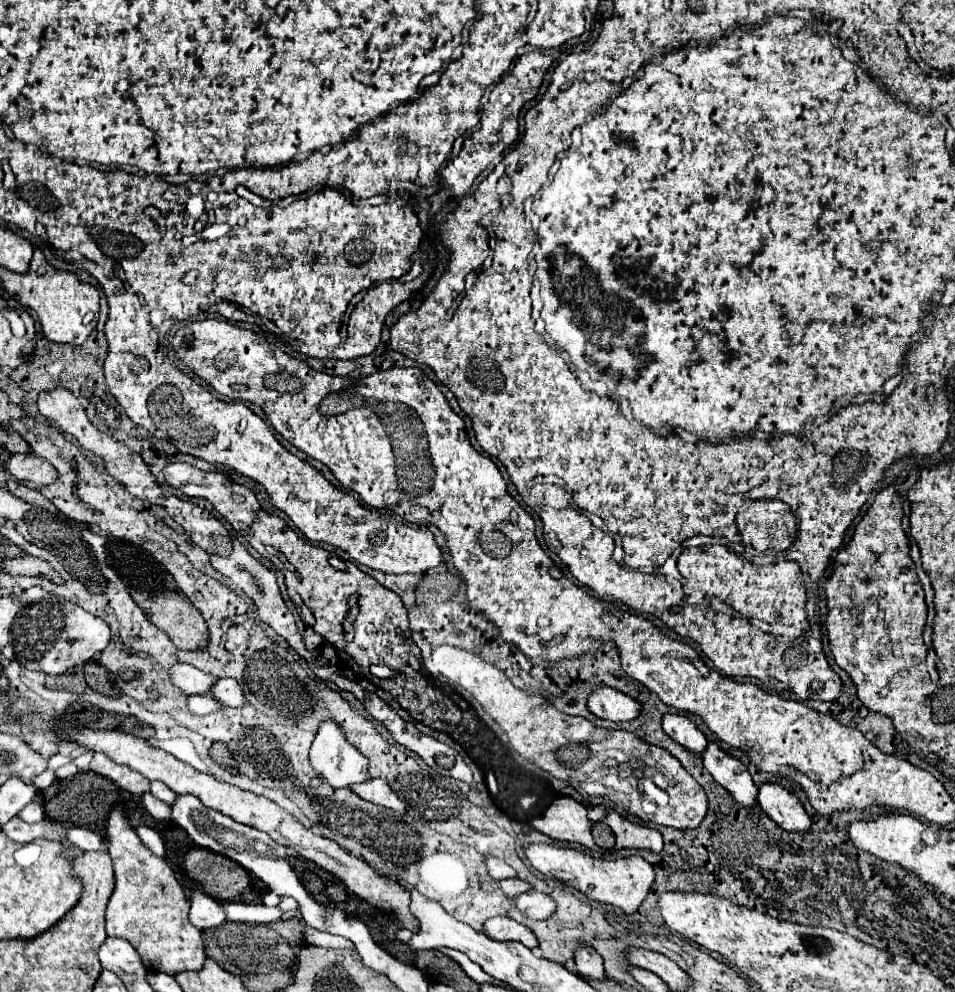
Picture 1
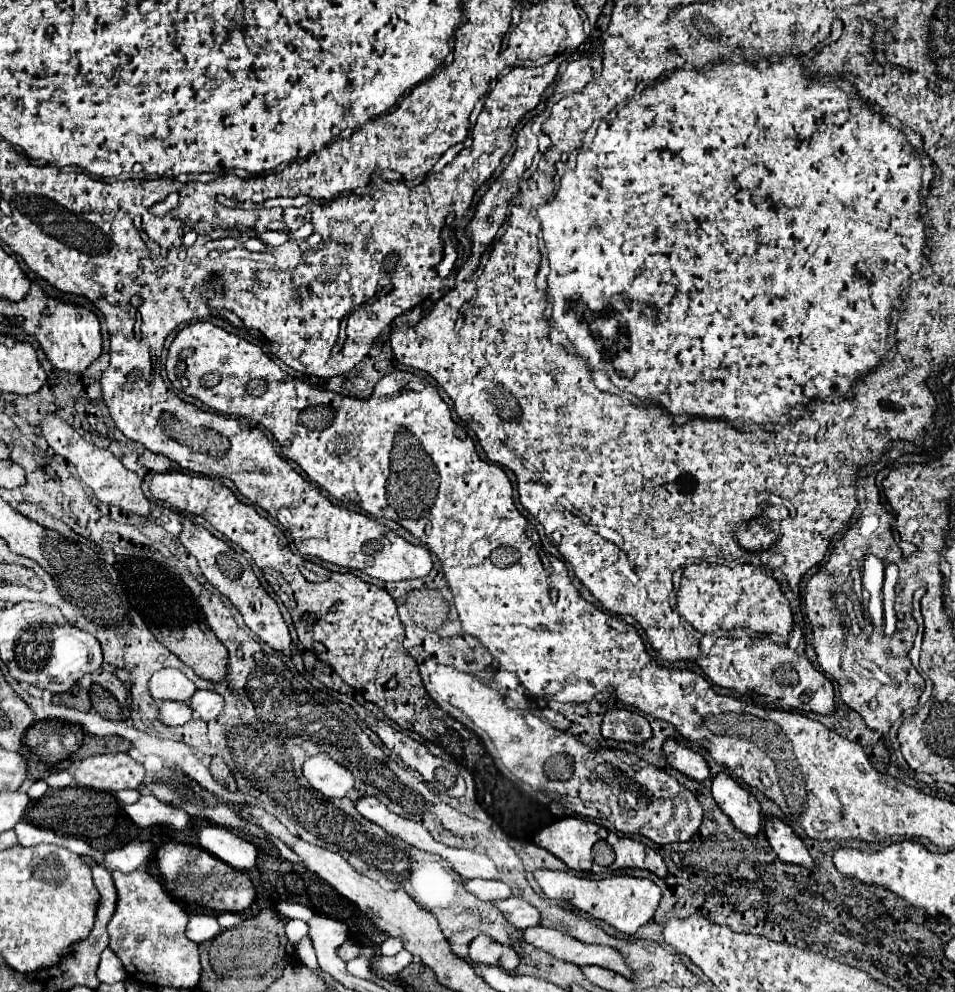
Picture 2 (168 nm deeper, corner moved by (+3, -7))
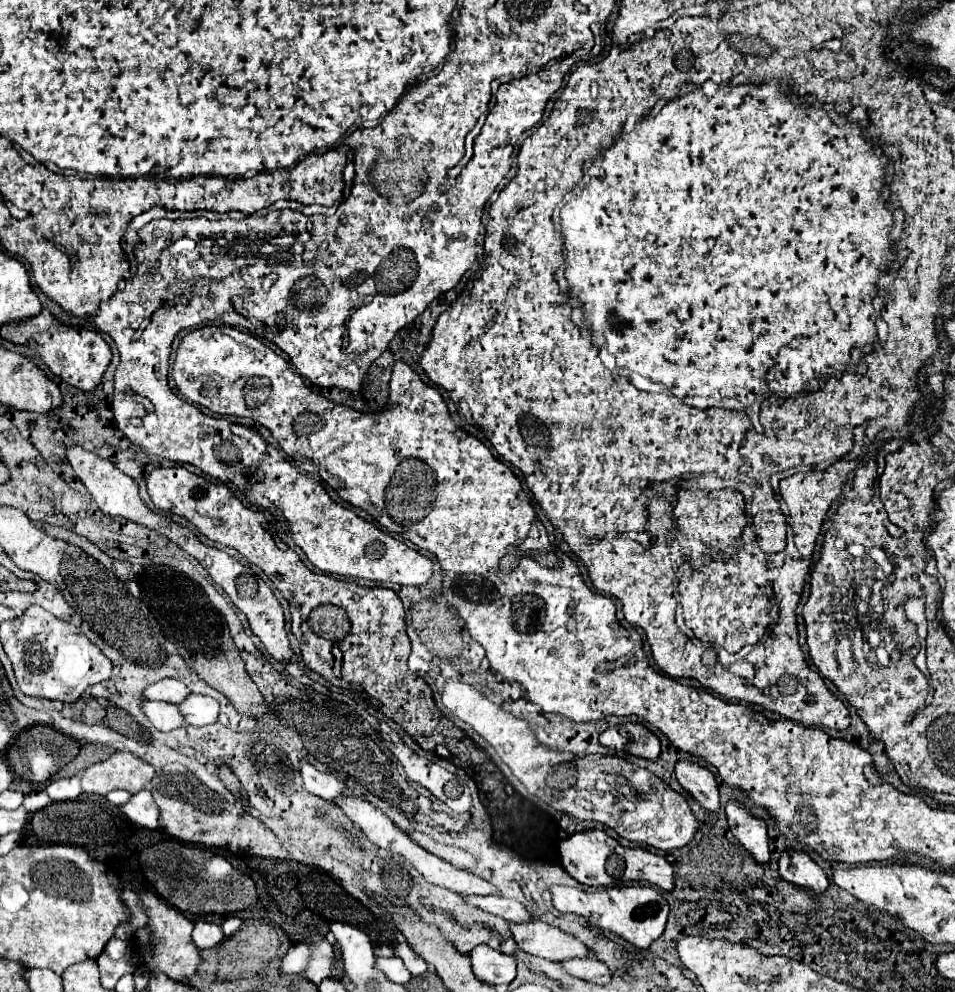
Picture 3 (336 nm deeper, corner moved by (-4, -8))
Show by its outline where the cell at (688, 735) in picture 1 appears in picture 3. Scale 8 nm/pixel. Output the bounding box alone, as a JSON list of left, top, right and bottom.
[676,761,720,813]

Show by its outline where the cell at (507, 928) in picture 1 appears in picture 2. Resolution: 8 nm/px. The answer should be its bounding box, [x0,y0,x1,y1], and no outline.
[469,934,519,972]

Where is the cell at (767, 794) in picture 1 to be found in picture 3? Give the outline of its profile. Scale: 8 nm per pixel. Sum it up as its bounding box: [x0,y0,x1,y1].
[778,849,828,891]

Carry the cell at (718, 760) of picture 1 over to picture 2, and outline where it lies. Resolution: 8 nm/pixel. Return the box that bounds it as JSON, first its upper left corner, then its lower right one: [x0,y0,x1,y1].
[713,774,761,836]

